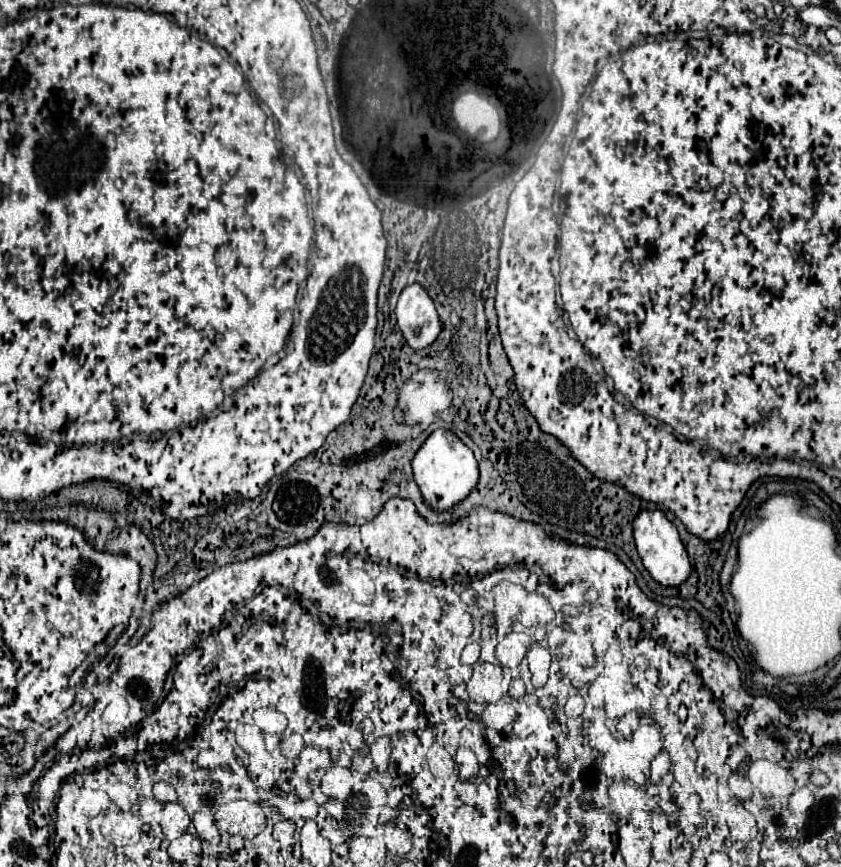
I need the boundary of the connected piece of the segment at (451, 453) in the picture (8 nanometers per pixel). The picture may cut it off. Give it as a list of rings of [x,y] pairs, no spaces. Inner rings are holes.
[[[436,430],[428,436],[422,448],[416,452],[412,460],[414,480],[424,496],[424,502],[434,512],[450,512],[454,506],[462,504],[478,484],[478,462],[470,448],[462,444],[462,440],[450,430]]]

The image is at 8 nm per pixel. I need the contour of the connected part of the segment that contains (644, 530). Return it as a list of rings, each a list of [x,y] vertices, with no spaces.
[[[660,510],[638,514],[638,518],[634,520],[634,540],[636,540],[636,548],[638,548],[638,554],[642,558],[644,568],[650,572],[650,576],[660,586],[678,588],[688,580],[690,570],[692,570],[688,554],[686,554],[686,550],[678,538],[676,526],[670,524]]]

